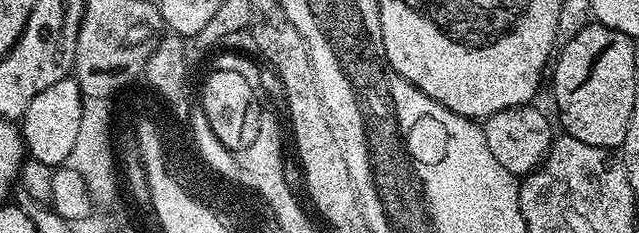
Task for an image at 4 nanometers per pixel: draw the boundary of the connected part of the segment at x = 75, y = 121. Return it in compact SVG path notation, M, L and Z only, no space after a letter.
M72 75L63 77L61 81L54 83L54 87L46 87L46 91L30 99L30 107L26 107L22 118L22 136L24 148L31 160L53 167L65 164L67 156L73 150L74 139L78 136L78 127L81 126L84 100L84 92Z

